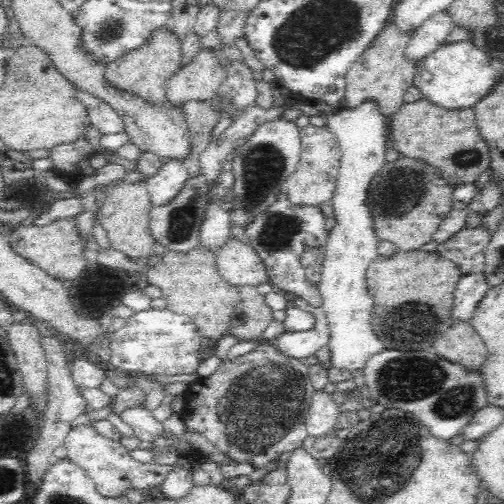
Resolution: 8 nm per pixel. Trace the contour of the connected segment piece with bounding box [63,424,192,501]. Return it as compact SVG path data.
M90 424L71 427L66 433L63 445L67 450L67 457L80 464L80 467L84 468L93 480L97 491L104 498L111 500L127 499L130 492L144 496L146 501L155 500L159 486L168 475L172 475L172 472L179 469L188 472L192 470L190 461L183 457L178 458L172 465L143 464L132 457L132 453L119 440L100 435Z

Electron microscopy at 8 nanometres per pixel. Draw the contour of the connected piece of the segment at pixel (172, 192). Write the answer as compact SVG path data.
M165 162L157 176L145 181L150 205L162 207L171 204L186 187L188 180L188 172L183 163Z

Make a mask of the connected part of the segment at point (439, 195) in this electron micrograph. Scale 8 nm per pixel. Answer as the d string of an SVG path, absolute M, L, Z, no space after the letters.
M398 158L392 163L384 162L368 186L365 203L372 217L372 229L378 242L390 241L404 253L420 250L423 245L431 242L432 235L452 211L452 190L453 188L444 182L438 169L428 168L420 160Z

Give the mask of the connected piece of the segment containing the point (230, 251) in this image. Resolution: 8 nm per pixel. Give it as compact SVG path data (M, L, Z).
M230 239L215 256L215 269L232 286L258 286L269 282L265 265L254 250L236 239Z

